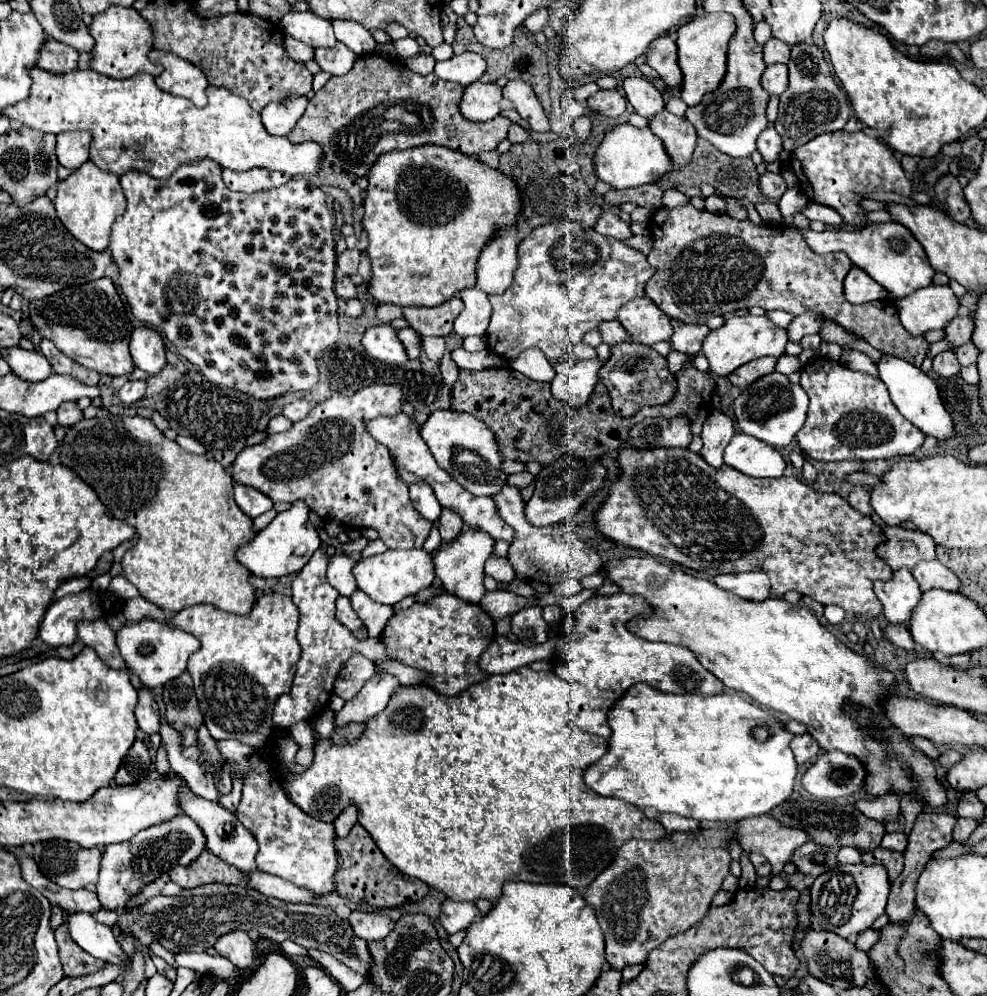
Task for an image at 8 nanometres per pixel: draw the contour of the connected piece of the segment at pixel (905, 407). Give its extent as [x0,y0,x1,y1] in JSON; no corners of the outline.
[876,355,952,441]

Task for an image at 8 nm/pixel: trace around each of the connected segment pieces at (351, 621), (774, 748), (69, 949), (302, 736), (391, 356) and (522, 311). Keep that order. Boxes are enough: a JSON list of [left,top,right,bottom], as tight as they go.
[[336,597,368,639],[584,683,798,821],[54,923,104,977],[290,723,314,767],[362,325,408,365],[486,219,654,359]]

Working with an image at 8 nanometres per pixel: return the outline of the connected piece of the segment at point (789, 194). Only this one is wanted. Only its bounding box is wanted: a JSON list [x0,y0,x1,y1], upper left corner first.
[778,187,808,217]

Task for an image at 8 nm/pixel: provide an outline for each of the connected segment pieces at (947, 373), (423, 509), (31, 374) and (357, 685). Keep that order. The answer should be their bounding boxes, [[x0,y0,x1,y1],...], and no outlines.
[[932,351,960,377],[410,483,440,521],[2,347,52,381],[334,655,375,701]]

